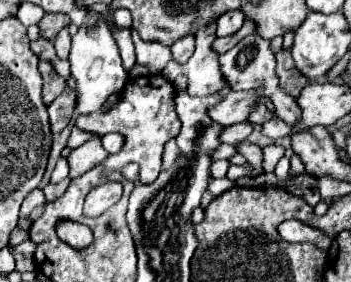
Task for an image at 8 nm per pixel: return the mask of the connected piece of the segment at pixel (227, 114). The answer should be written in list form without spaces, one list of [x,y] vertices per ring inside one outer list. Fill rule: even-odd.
[[[230,91],[222,101],[208,107],[208,117],[222,127],[248,121],[252,103],[258,99],[258,91]]]

